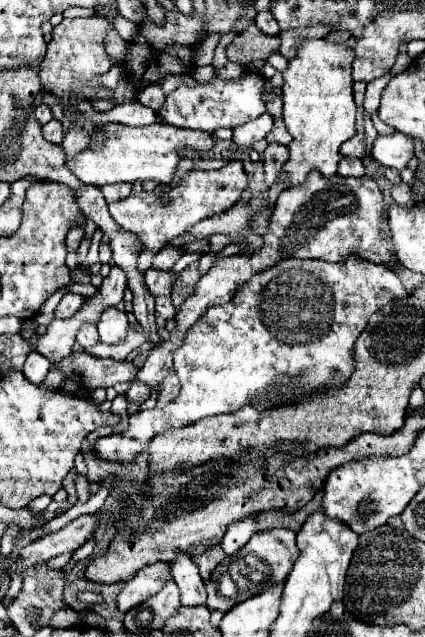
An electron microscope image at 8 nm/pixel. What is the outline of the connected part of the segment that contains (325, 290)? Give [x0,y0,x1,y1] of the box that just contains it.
[94,257,408,461]

